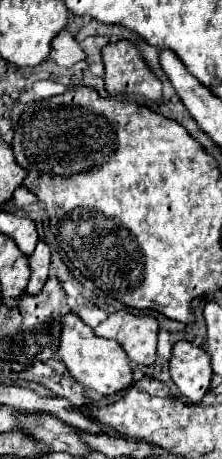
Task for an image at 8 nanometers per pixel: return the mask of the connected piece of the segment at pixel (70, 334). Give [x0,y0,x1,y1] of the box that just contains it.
[57,313,135,397]

